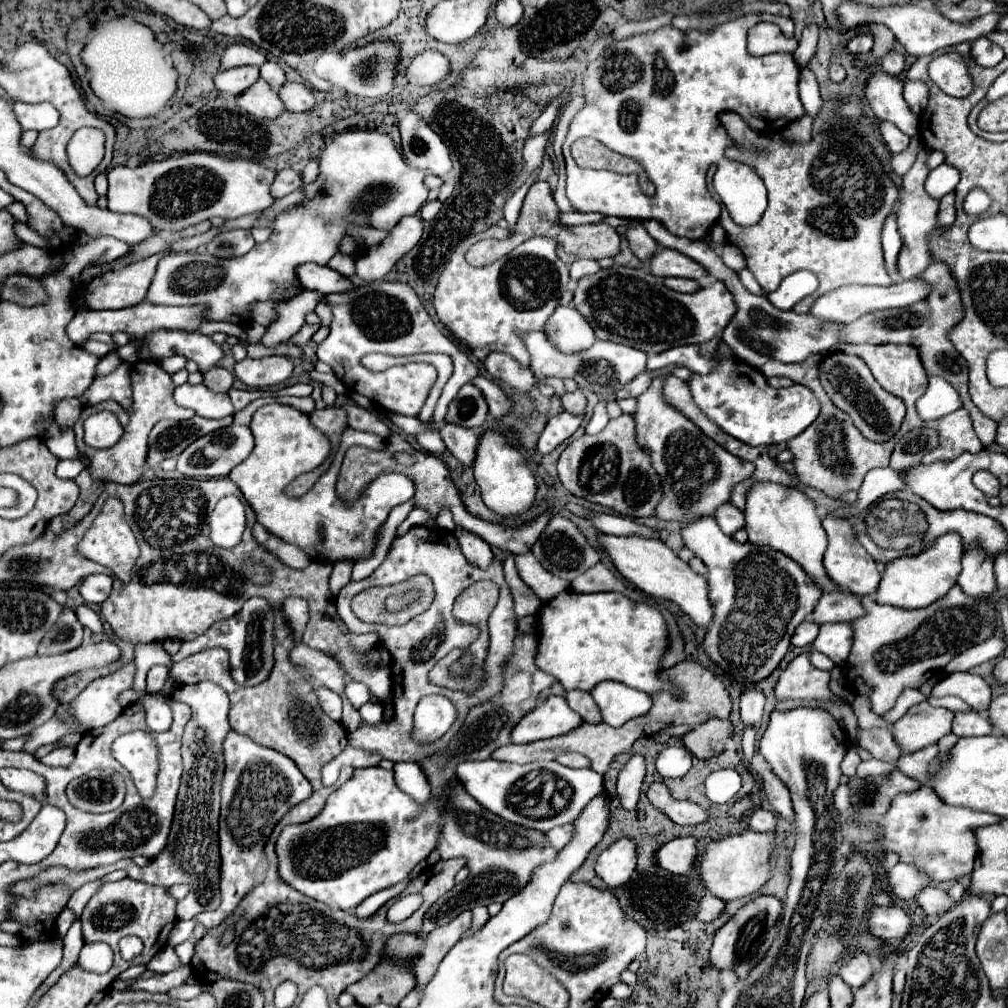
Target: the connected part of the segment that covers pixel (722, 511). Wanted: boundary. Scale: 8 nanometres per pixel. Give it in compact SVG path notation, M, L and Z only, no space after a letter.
M727 503L727 505L721 505L715 513L715 519L719 523L719 527L727 533L727 535L733 535L737 529L741 529L745 525L745 519L743 519L743 511L739 511L735 505Z

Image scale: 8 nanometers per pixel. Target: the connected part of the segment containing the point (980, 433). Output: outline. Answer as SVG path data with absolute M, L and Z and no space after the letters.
M929 293L927 299L917 301L909 307L875 311L875 313L867 313L867 315L859 317L857 321L845 325L843 339L845 339L845 343L911 343L913 347L917 347L927 373L929 375L943 373L945 381L949 381L959 391L963 405L973 419L975 433L981 439L981 443L987 447L995 439L997 423L991 421L989 417L985 417L983 413L979 413L979 409L971 401L969 391L967 391L967 363L963 357L957 355L951 341L947 339L947 331L955 323L961 321L961 315L963 315L963 305L961 305L959 293Z

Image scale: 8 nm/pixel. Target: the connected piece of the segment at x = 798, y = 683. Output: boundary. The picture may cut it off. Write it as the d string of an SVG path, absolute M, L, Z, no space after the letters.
M809 653L797 655L779 675L775 695L783 699L833 699L841 701L829 689L829 673L811 665Z

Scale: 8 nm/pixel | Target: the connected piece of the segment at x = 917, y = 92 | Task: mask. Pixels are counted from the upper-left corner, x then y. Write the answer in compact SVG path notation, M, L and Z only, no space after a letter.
M905 81L903 95L905 95L905 101L915 115L925 111L927 99L929 99L929 89L925 85L921 85L921 81Z

